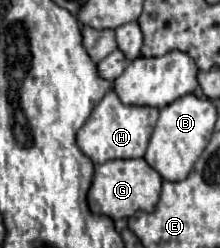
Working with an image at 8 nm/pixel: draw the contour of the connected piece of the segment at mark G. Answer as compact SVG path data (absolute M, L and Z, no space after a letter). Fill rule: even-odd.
M114 159L96 165L94 179L88 191L88 207L96 215L106 215L112 221L132 217L136 211L154 211L160 199L162 177L144 159Z

